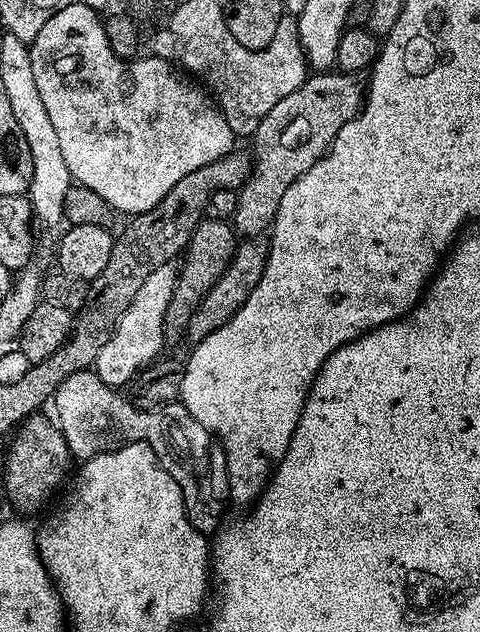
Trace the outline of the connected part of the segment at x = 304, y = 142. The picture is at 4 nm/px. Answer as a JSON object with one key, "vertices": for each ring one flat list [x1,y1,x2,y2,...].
{"vertices":[[326,70,307,75,306,81,292,90,288,98,280,98,280,102,264,114,260,126,254,131,250,176,237,189,238,201,234,204,232,227,239,237,261,237,273,225,284,190,316,166,316,162,330,151,342,127,355,120,362,111,363,85,358,85,354,78,337,80,330,75,334,74]]}

